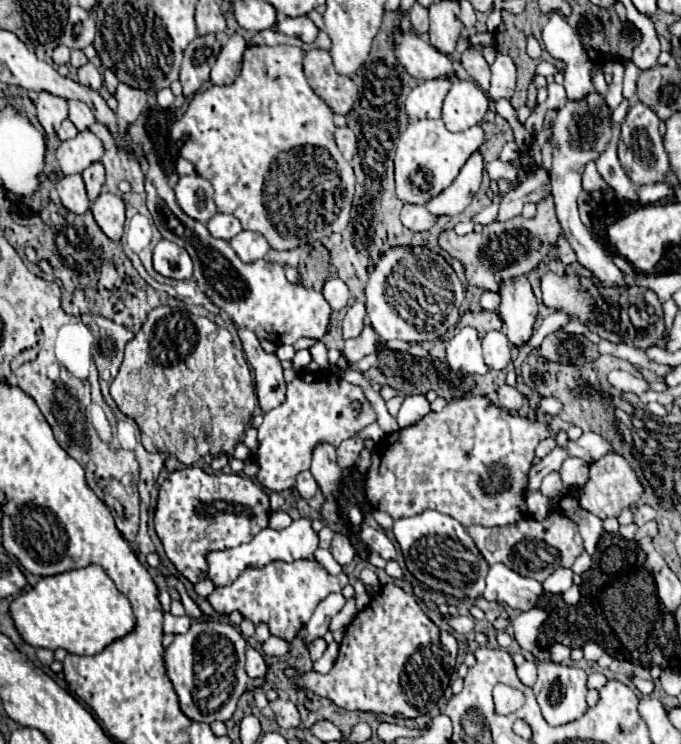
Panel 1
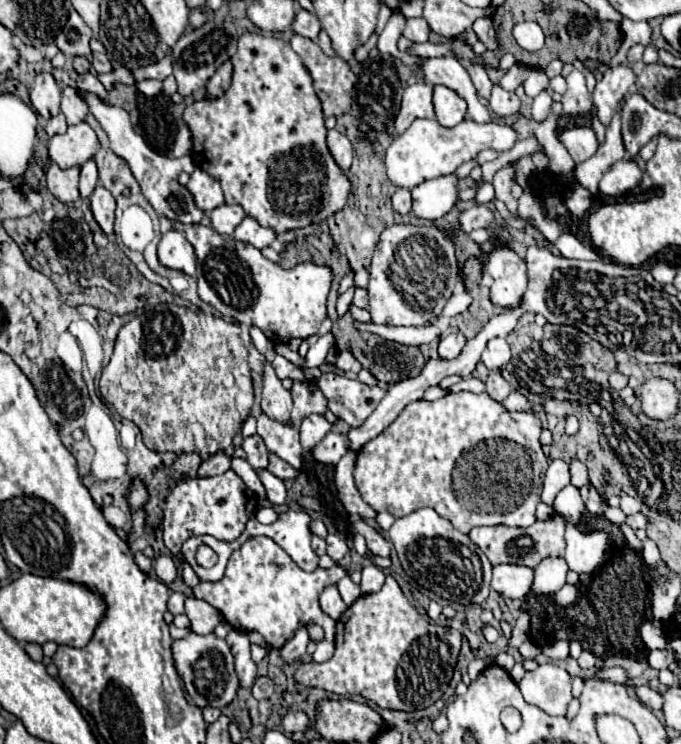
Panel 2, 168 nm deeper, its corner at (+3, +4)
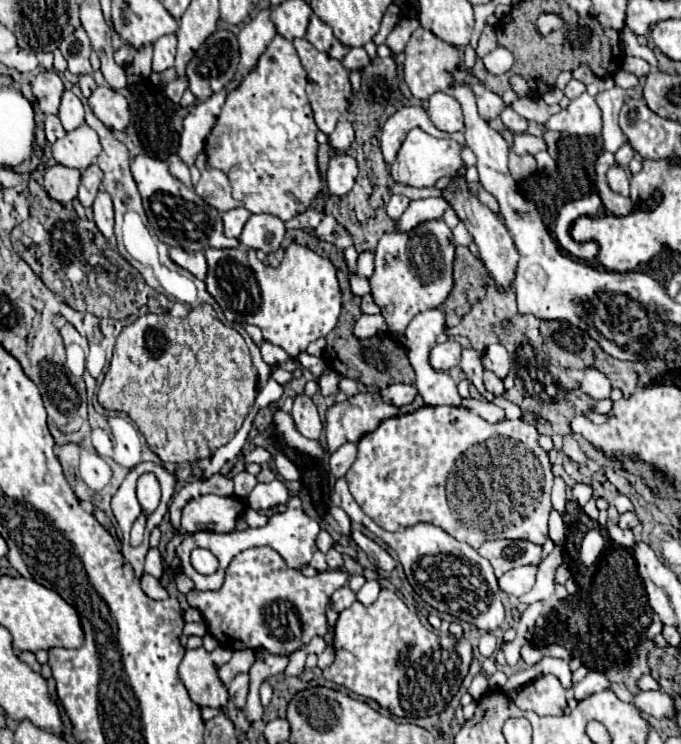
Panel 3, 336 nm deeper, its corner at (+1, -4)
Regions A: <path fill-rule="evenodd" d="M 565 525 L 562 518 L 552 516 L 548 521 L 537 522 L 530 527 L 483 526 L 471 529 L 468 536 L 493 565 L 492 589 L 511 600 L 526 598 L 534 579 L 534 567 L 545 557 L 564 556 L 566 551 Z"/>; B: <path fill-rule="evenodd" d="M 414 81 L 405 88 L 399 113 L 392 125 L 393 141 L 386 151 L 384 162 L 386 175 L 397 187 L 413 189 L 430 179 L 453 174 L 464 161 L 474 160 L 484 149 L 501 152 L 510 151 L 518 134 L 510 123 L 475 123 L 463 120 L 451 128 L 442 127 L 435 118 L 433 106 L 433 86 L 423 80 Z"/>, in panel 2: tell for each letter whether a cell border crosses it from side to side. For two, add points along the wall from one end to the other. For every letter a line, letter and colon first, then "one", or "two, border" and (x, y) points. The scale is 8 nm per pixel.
A: two, border (493, 565), (511, 563), (533, 568)
B: two, border (433, 118), (417, 117), (404, 130), (394, 136)

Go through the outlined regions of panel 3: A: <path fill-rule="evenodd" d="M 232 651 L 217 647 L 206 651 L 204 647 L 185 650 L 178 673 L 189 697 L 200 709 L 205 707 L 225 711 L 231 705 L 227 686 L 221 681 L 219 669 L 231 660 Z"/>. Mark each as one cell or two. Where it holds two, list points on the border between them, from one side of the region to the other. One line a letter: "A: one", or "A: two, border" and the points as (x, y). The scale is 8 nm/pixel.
A: one

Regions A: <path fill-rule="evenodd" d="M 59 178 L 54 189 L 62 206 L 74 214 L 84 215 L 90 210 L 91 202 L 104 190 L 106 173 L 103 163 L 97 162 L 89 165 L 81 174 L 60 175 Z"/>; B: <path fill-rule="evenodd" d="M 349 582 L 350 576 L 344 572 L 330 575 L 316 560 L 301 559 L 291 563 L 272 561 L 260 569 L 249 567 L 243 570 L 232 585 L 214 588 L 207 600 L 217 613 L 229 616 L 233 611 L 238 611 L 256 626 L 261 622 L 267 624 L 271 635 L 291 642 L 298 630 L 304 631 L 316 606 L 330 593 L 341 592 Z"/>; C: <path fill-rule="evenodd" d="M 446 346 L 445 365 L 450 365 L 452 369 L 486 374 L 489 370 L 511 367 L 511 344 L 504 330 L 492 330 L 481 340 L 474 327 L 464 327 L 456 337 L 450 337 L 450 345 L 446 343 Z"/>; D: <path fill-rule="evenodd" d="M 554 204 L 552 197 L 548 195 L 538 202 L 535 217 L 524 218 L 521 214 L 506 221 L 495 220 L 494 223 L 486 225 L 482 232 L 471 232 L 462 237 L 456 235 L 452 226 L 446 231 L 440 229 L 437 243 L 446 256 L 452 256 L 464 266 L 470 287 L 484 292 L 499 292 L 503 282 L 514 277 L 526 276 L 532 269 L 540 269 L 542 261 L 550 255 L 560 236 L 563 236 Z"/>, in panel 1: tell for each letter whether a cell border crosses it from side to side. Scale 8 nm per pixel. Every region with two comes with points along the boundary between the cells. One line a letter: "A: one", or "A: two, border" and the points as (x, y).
A: two, border (81, 174), (87, 197), (91, 201)
B: one
C: two, border (481, 340), (483, 361), (489, 369)
D: one

